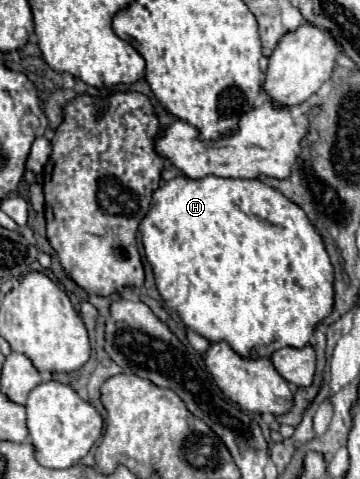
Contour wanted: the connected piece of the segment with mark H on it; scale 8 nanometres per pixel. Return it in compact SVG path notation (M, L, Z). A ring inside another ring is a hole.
M180 174L152 192L150 210L144 216L144 220L140 222L140 234L142 234L146 258L154 270L154 278L156 278L156 286L158 286L160 296L164 300L178 302L176 310L188 328L192 328L200 336L208 338L210 342L218 342L218 340L228 342L232 346L232 350L244 358L260 356L262 344L270 342L272 338L278 338L278 342L276 342L278 346L292 346L292 348L306 346L312 332L314 332L314 326L332 312L334 270L332 270L332 264L330 264L330 258L328 258L328 252L324 248L320 234L316 232L316 228L312 228L312 222L308 220L308 216L304 214L304 210L298 204L288 200L276 188L264 184L260 178L256 178L256 180L228 180L228 178L218 178L218 176L204 176L200 180L188 180L188 176Z

